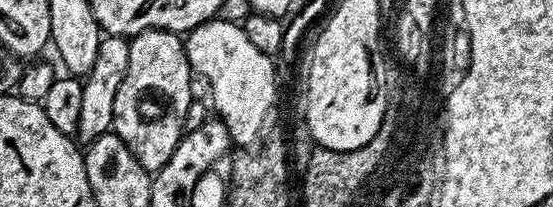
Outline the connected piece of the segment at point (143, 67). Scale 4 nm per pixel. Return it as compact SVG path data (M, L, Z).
M153 28L130 40L128 70L124 82L120 82L120 90L116 90L116 106L112 106L112 131L148 173L160 171L182 140L192 99L190 80L192 69L179 33Z

